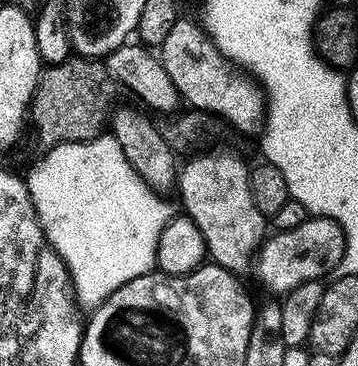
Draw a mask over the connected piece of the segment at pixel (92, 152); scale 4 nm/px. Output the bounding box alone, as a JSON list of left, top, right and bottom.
[26,134,174,310]

